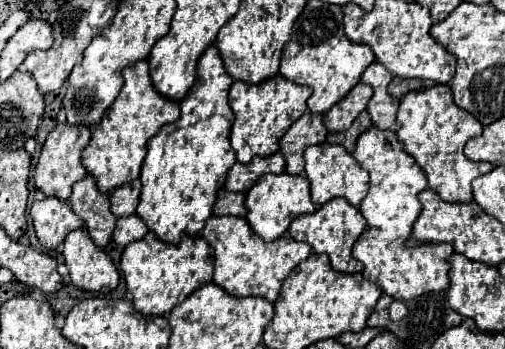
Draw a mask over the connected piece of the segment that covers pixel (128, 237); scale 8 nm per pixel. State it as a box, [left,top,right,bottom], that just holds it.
[114,214,148,248]

